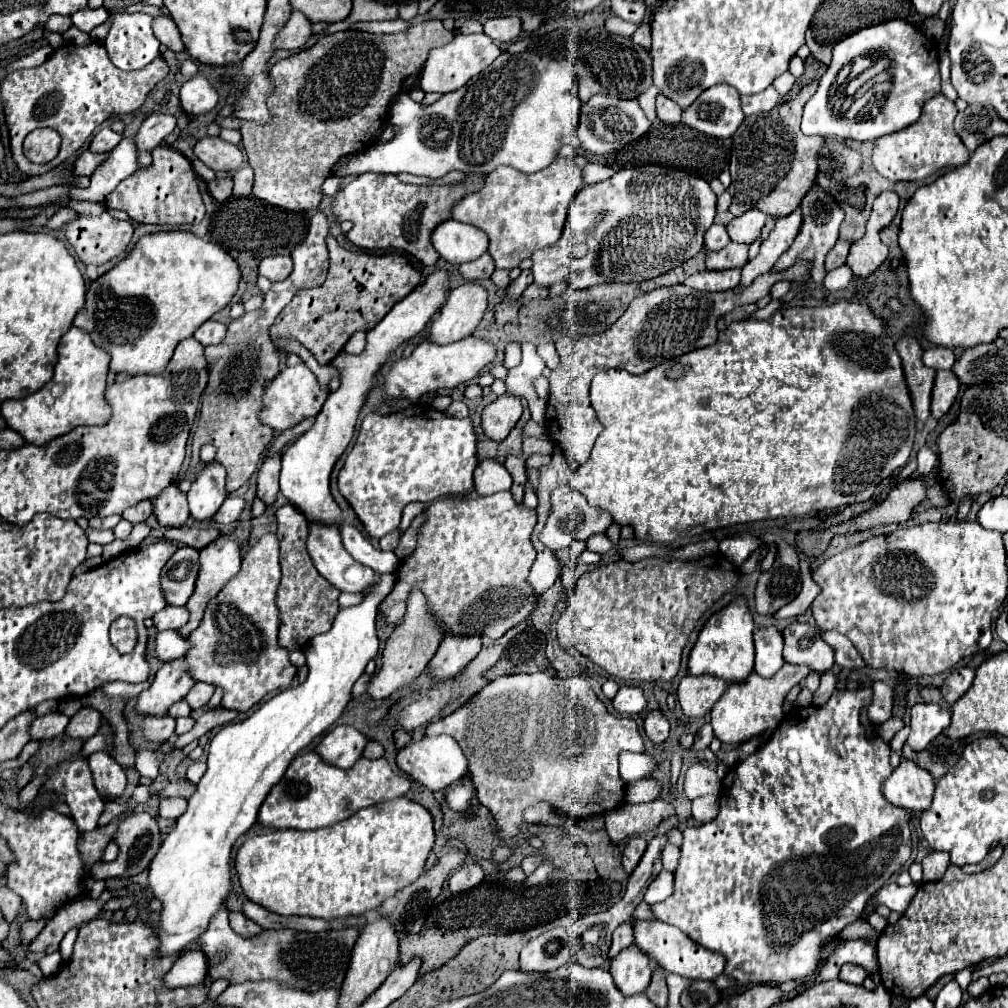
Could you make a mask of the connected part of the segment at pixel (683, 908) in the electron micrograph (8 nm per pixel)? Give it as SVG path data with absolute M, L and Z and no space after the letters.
M836 690L830 700L816 708L806 706L798 708L794 706L790 714L784 716L780 726L774 730L770 740L762 744L752 756L744 758L742 762L734 764L728 774L722 780L720 790L720 812L718 816L702 826L688 826L684 828L684 844L680 854L680 864L676 870L676 890L674 894L658 904L652 904L650 910L660 922L668 922L672 926L678 926L684 934L688 934L696 944L704 946L706 950L718 952L726 958L724 976L732 978L736 986L754 986L754 984L768 984L776 986L782 982L790 982L796 978L804 978L808 974L814 974L818 966L818 956L826 942L836 938L848 924L860 918L868 898L876 894L886 880L898 872L904 862L910 858L912 844L910 844L910 828L906 822L906 810L892 806L884 794L882 794L882 782L890 776L890 748L888 742L872 736L872 740L866 740L866 730L860 722L860 710L870 704L872 690Z

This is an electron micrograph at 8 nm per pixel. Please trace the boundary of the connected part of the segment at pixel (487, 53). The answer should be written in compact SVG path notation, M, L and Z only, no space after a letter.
M456 34L452 42L430 50L428 60L420 74L420 88L424 92L440 92L440 94L454 92L462 88L472 76L490 66L500 54L502 50L486 34Z

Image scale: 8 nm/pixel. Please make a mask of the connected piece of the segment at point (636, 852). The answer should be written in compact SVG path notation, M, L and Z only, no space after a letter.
M632 836L632 838L628 840L628 844L626 844L624 852L622 852L622 866L624 866L624 870L626 870L628 874L636 868L636 864L640 862L644 850L646 850L646 840L644 840L644 838Z

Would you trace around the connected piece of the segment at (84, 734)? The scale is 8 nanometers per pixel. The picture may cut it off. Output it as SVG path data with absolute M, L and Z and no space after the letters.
M85 706L70 718L65 733L71 738L87 741L99 730L101 719L98 710Z

